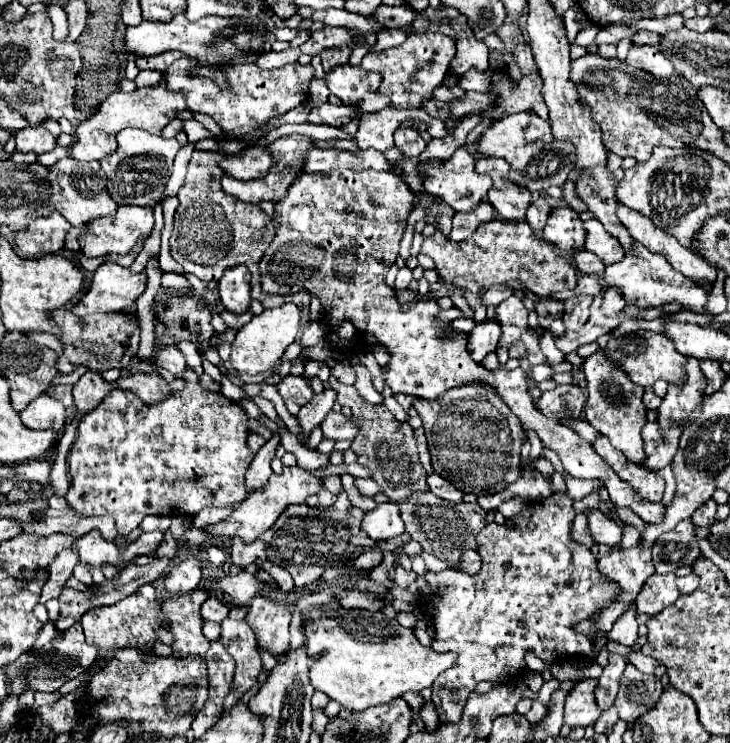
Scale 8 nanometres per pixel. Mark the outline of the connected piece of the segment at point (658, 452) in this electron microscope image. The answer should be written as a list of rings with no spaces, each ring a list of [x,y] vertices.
[[[648,422],[642,428],[642,438],[646,444],[646,460],[644,460],[644,468],[648,470],[660,470],[664,466],[668,466],[676,454],[678,448],[678,438],[680,432],[672,432],[672,436],[668,436],[670,440],[664,440],[664,436],[660,436],[660,430],[656,428],[656,422]]]

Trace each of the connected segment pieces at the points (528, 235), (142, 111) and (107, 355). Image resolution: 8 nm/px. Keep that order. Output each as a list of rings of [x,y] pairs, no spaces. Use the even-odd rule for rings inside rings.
[[[490,220],[476,228],[474,236],[454,242],[448,236],[444,236],[440,230],[436,230],[430,238],[422,244],[422,254],[430,256],[436,264],[436,272],[440,274],[440,280],[450,286],[460,286],[468,292],[474,292],[482,296],[492,284],[508,284],[508,282],[520,282],[522,286],[538,286],[536,296],[540,298],[536,302],[538,322],[540,326],[548,328],[554,320],[562,318],[562,300],[554,300],[546,296],[544,292],[562,292],[562,290],[574,290],[578,282],[578,270],[566,260],[550,242],[544,238],[538,238],[526,222],[508,222],[508,220]]]
[[[162,80],[158,86],[152,88],[136,88],[134,92],[114,92],[110,94],[98,108],[94,116],[88,120],[80,122],[76,128],[76,144],[72,146],[72,158],[80,162],[92,162],[92,160],[102,160],[104,156],[110,156],[112,150],[116,148],[116,134],[122,128],[142,128],[148,132],[160,134],[162,128],[176,118],[178,112],[188,110],[186,106],[186,96],[184,92],[170,92],[166,86],[166,80]]]
[[[58,308],[50,314],[50,318],[58,324],[62,342],[62,354],[56,360],[58,372],[72,372],[76,366],[84,364],[90,370],[104,372],[108,368],[126,368],[128,362],[138,352],[140,328],[134,322],[126,322],[118,314],[112,316],[74,316],[68,308]]]

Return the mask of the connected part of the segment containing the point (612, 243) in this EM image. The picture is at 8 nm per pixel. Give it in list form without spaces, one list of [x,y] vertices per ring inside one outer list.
[[[596,218],[586,220],[584,226],[588,228],[586,236],[588,252],[594,252],[604,264],[614,264],[624,258],[624,248],[620,246],[620,242],[612,234],[608,234]]]

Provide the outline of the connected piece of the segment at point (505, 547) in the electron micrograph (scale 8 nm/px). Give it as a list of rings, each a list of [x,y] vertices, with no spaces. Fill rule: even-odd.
[[[568,492],[552,494],[546,500],[530,502],[520,514],[508,518],[502,526],[490,522],[484,532],[480,532],[480,556],[482,570],[477,574],[466,574],[448,568],[438,572],[426,572],[426,580],[432,586],[432,594],[426,598],[424,606],[432,610],[432,622],[436,628],[436,638],[432,648],[438,652],[454,652],[458,660],[452,668],[442,672],[432,684],[432,702],[438,710],[440,722],[458,722],[468,696],[474,692],[476,684],[482,680],[494,682],[516,682],[520,678],[524,662],[524,652],[536,652],[544,662],[554,662],[564,656],[586,654],[596,658],[598,652],[608,644],[606,634],[594,634],[594,640],[580,634],[576,628],[582,620],[592,620],[596,612],[618,602],[620,586],[608,580],[598,570],[596,556],[584,546],[572,540],[570,528],[576,518],[574,500]]]

